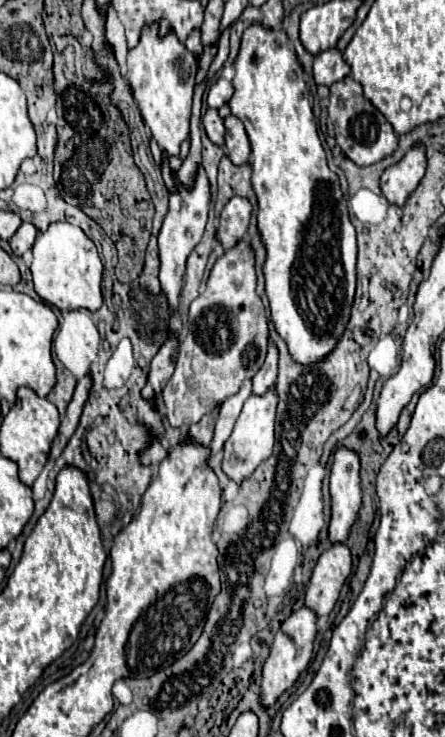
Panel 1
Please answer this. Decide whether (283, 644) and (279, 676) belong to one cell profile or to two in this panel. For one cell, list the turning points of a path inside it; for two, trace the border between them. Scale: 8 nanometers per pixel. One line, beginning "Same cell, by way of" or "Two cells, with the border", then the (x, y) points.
Same cell, by way of (278, 660)

